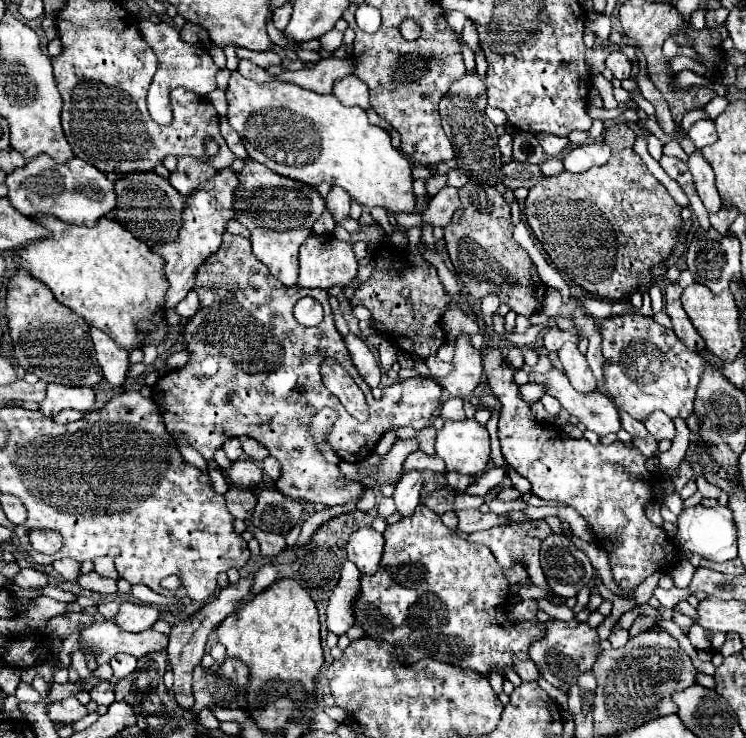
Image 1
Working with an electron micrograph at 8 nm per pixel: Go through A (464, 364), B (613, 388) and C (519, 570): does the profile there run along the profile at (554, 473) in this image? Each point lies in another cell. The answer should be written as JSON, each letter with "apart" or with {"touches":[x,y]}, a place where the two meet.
{"A":{"touches":[481,362]},"B":"apart","C":"apart"}

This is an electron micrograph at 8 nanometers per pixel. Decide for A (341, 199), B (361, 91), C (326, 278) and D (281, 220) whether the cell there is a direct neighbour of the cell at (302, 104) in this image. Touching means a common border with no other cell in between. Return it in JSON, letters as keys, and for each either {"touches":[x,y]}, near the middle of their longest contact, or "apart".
{"A":{"touches":[343,189]},"B":{"touches":[347,105]},"C":"apart","D":{"touches":[278,173]}}

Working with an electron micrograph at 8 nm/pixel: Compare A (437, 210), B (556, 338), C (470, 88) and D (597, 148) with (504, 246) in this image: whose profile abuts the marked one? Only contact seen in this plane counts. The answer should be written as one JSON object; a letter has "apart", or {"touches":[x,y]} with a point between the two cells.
{"A":{"touches":[456,210]},"B":"apart","C":{"touches":[482,183]},"D":"apart"}

